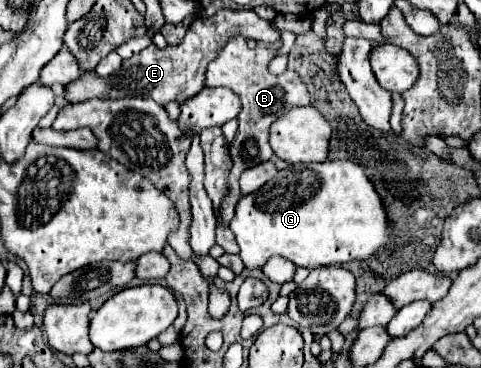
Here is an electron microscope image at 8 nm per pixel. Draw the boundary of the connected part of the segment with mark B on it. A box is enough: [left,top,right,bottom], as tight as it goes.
[204,39,310,223]

